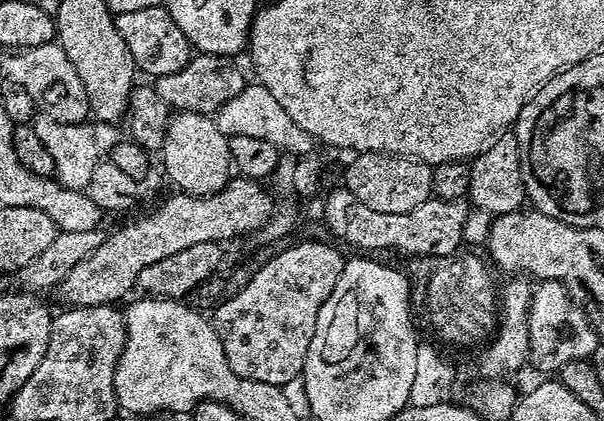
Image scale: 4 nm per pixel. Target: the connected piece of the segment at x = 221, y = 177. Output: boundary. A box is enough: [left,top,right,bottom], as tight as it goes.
[164,111,234,195]

